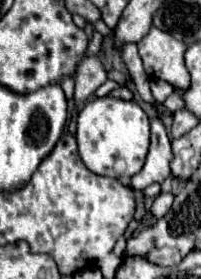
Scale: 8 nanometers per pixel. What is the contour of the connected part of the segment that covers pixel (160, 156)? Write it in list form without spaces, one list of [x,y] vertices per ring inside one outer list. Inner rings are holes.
[[[160,119],[152,121],[150,125],[152,125],[152,141],[150,141],[150,151],[148,151],[146,163],[144,163],[142,171],[138,175],[134,175],[130,181],[132,189],[136,189],[136,191],[146,189],[152,183],[162,183],[170,175],[172,151],[170,151],[168,133]]]

